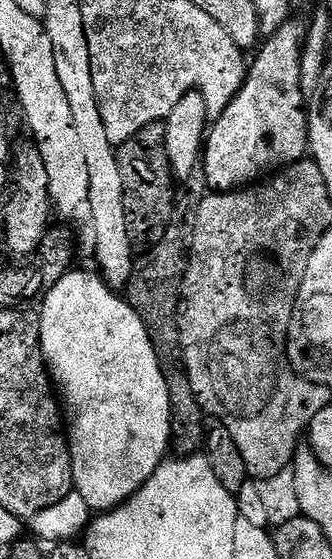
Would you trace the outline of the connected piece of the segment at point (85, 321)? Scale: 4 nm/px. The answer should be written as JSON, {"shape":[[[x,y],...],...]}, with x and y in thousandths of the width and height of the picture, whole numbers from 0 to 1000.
{"shape":[[[208,485],[166,506],[160,517],[136,526],[120,540],[123,574],[123,635],[136,640],[136,657],[178,705],[181,723],[190,726],[193,744],[202,748],[202,787],[208,791],[208,812],[220,830],[220,864],[226,880],[250,886],[262,907],[274,914],[325,914],[349,911],[386,898],[389,891],[413,884],[428,871],[467,850],[467,843],[500,823],[515,803],[515,784],[521,778],[521,744],[515,742],[515,714],[503,699],[497,667],[485,660],[479,642],[467,635],[467,621],[443,599],[443,592],[425,576],[425,565],[407,558],[401,547],[373,537],[358,538],[343,522],[334,522],[313,501],[277,503],[256,488]]]}

